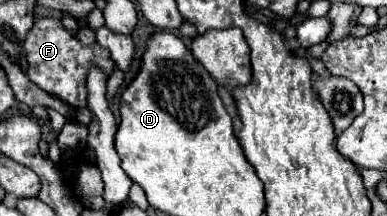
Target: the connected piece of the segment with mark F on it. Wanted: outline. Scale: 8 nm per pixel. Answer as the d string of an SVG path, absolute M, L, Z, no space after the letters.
M42 18L36 20L32 30L28 32L26 40L24 40L24 48L28 54L28 78L38 84L42 90L46 90L48 94L54 94L62 100L66 100L70 106L80 108L86 106L86 74L90 70L90 66L100 66L106 74L112 72L112 58L110 58L110 50L102 48L100 44L92 44L92 46L82 46L76 36L68 34L60 20L50 20L50 18Z

